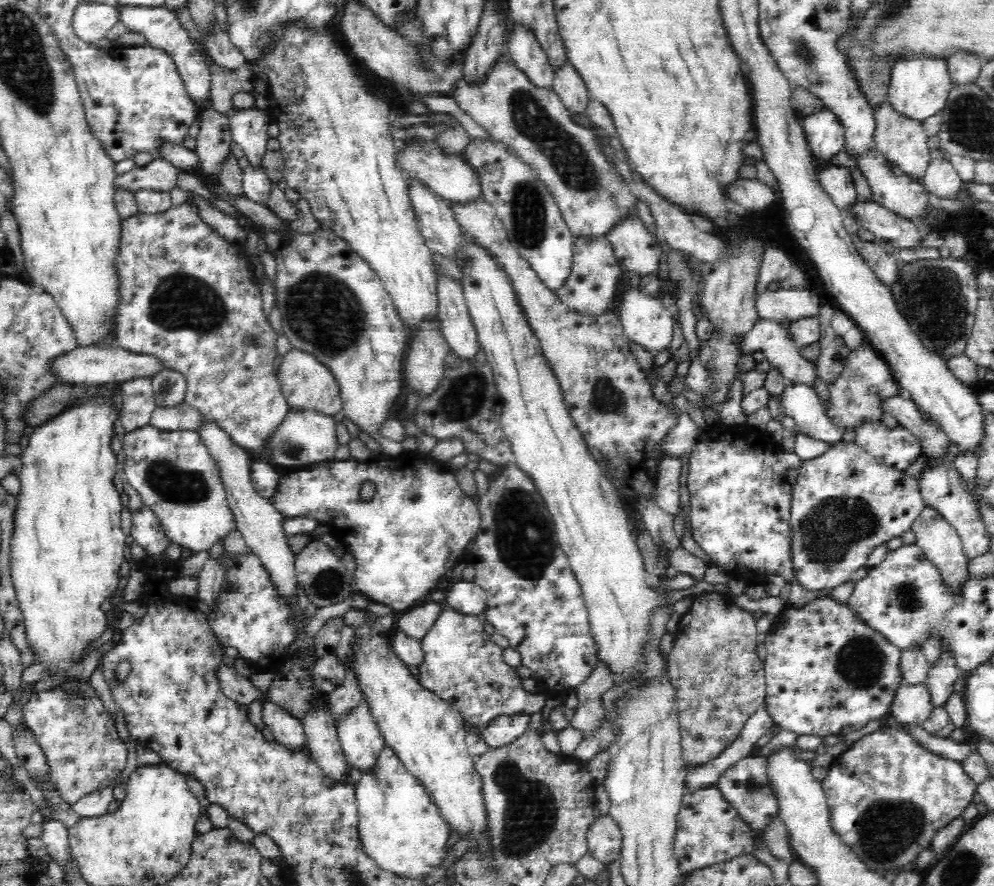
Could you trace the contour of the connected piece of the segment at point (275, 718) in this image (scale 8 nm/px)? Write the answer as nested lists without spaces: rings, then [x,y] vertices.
[[[268,701],[263,704],[263,721],[274,734],[274,740],[286,749],[306,752],[304,727],[298,718]]]

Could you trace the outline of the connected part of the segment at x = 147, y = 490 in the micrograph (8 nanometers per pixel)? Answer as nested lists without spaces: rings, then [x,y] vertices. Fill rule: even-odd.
[[[148,424],[126,431],[121,442],[124,452],[122,470],[126,474],[121,483],[130,484],[136,490],[142,506],[148,507],[157,516],[170,542],[194,555],[202,551],[208,552],[214,544],[222,542],[230,532],[236,530],[234,514],[228,504],[218,465],[198,432],[160,430]]]

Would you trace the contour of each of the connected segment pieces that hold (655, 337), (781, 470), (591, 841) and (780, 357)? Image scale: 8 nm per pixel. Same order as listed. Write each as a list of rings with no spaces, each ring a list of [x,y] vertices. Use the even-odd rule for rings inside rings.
[[[628,288],[620,298],[620,310],[619,321],[630,342],[652,353],[670,348],[674,320],[659,295],[652,298],[638,288]]]
[[[745,422],[741,425],[725,425],[724,423],[719,423],[701,432],[700,438],[688,459],[688,482],[686,487],[688,487],[688,494],[690,495],[690,533],[696,544],[709,556],[712,565],[720,566],[727,575],[732,577],[736,586],[747,583],[763,585],[765,578],[770,575],[780,576],[786,582],[790,583],[793,577],[793,562],[790,549],[791,529],[789,523],[791,520],[791,490],[793,486],[787,481],[787,473],[789,469],[800,469],[802,467],[803,462],[799,456],[795,453],[788,454],[788,451],[783,450],[781,443],[771,441],[763,431],[750,427]]]
[[[609,814],[596,817],[587,832],[589,853],[596,860],[608,865],[618,860],[621,844],[622,833],[616,821]]]
[[[758,319],[752,330],[741,340],[743,354],[750,352],[766,358],[780,370],[784,378],[813,389],[818,378],[815,363],[804,359],[798,351],[799,346],[776,321]]]

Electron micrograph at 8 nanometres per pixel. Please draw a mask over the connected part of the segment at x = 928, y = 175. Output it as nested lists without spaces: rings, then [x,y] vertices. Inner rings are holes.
[[[931,158],[921,181],[928,194],[947,199],[954,198],[962,184],[962,179],[948,158]]]

